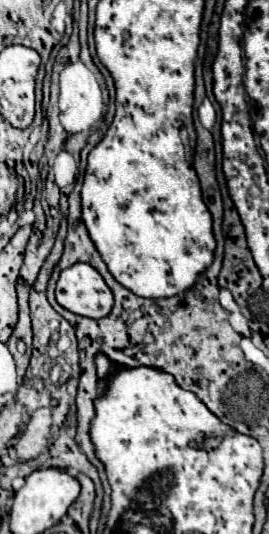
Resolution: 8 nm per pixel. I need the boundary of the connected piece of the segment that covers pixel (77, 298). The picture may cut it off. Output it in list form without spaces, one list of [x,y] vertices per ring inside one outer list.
[[[86,262],[62,270],[56,284],[56,298],[62,308],[96,320],[108,316],[114,306],[114,296],[104,278]]]

